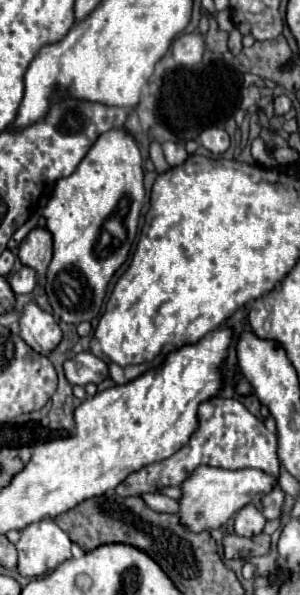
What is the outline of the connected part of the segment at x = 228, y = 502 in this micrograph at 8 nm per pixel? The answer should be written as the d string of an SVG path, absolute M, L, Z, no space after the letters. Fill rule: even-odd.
M196 467L192 475L186 477L180 485L180 499L178 499L178 517L180 525L184 525L192 533L202 533L224 525L236 511L244 505L262 499L266 493L274 489L274 477L256 471L256 469L242 469L242 471L226 471L216 467Z

